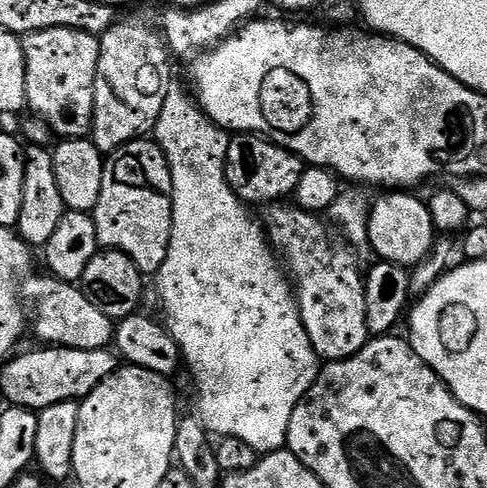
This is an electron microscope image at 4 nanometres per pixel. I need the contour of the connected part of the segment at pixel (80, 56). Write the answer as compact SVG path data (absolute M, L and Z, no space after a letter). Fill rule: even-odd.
M54 28L23 37L26 104L60 138L84 138L92 131L95 71L100 41L82 30Z

